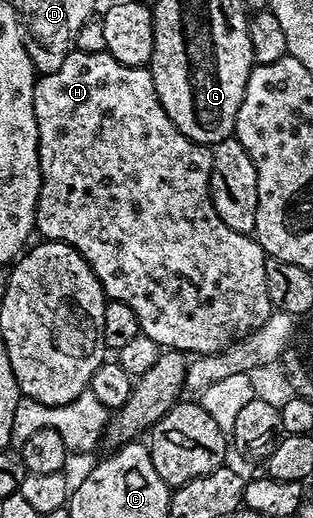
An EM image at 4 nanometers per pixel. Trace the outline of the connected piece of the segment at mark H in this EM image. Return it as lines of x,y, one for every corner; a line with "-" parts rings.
70,51
59,68
50,73
42,73
34,80
33,106
37,120
37,146
41,168
36,232
42,233
40,236
46,241
62,241
75,251
79,251
79,255
83,255
83,259
99,279
106,298
127,303
127,307
135,311
141,333
147,335
147,339
155,339
155,343
159,343
162,350
186,355
221,353
233,342
256,331
272,315
274,308
267,295
267,267
265,266
267,254
257,242
256,236
231,231
231,227
227,227
227,223
219,219
209,190
209,176
213,162
212,148
198,145
196,141
179,132
175,123
171,123
167,111
163,111
163,103
159,103
159,95
155,95
155,83
151,79
148,68
140,65
124,65
107,52

